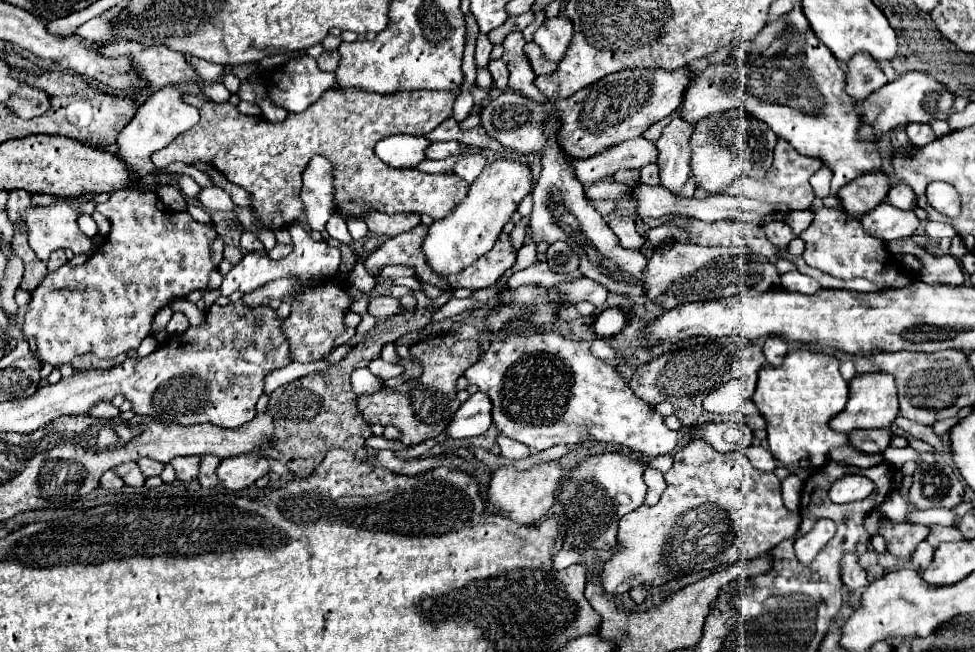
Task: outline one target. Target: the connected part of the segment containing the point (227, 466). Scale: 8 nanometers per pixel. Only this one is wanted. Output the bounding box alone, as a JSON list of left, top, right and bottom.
[216,454,270,490]

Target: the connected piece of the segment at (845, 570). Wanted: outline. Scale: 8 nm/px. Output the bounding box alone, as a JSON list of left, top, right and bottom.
[842,556,868,592]

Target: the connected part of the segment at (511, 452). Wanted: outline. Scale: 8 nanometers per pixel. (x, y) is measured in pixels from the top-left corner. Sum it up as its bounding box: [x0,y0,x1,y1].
[498,436,530,460]

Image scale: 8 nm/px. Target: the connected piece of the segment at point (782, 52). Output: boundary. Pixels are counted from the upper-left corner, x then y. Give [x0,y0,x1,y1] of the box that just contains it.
[680,4,882,206]

